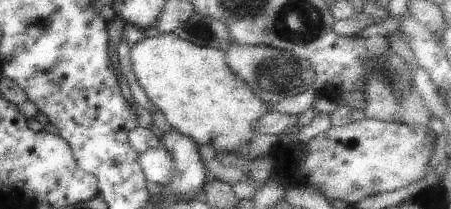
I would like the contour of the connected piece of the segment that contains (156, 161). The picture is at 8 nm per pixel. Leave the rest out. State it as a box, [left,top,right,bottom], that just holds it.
[136,147,175,185]

